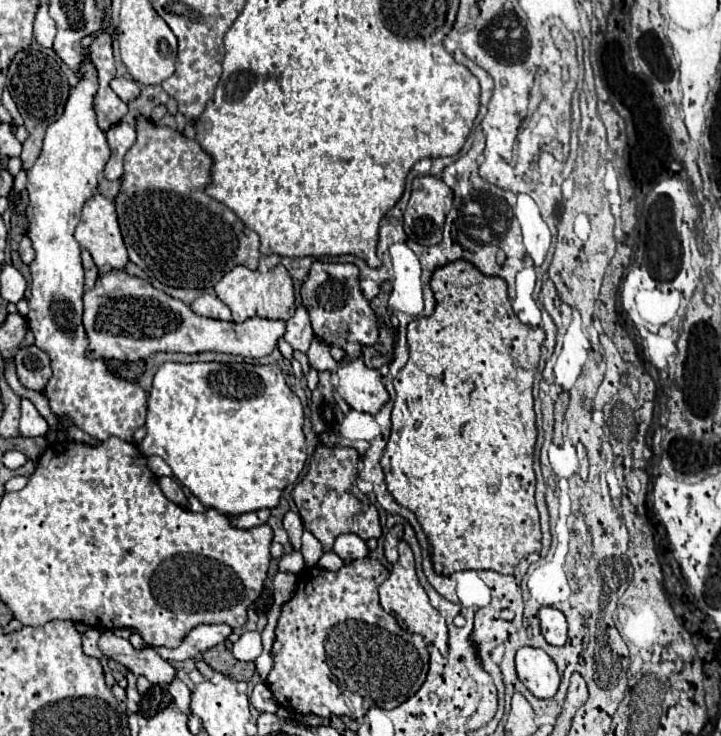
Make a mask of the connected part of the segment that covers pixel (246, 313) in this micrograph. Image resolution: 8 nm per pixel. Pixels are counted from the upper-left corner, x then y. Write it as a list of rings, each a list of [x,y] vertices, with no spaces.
[[[283,264],[267,272],[249,270],[247,266],[237,266],[221,278],[221,282],[215,286],[215,292],[229,306],[235,322],[245,322],[247,318],[253,318],[253,316],[271,318],[271,320],[289,320],[297,308],[293,282]]]

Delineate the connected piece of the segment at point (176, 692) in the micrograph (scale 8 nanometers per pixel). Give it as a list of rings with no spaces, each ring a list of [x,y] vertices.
[[[179,678],[173,680],[173,684],[169,684],[167,690],[169,690],[171,696],[175,696],[177,708],[179,708],[181,712],[185,712],[185,714],[191,714],[191,708],[189,708],[189,704],[191,704],[191,690],[189,690]]]

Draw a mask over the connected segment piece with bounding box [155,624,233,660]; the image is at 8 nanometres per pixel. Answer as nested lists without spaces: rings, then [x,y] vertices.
[[[201,624],[189,632],[189,636],[183,640],[179,648],[155,648],[157,654],[165,660],[187,660],[187,658],[197,658],[205,650],[221,644],[223,640],[229,638],[233,632],[231,626],[227,624]]]

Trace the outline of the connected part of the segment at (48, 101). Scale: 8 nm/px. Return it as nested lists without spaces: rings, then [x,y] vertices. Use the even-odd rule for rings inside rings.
[[[29,48],[29,50],[17,52],[15,58],[11,60],[9,72],[7,72],[7,88],[11,92],[11,98],[17,104],[21,118],[25,120],[25,128],[29,132],[29,138],[23,142],[23,152],[19,156],[23,162],[23,170],[29,170],[33,166],[33,162],[37,160],[37,156],[41,154],[45,128],[53,120],[57,120],[63,112],[65,100],[69,96],[69,82],[53,56],[47,56],[41,50]]]

